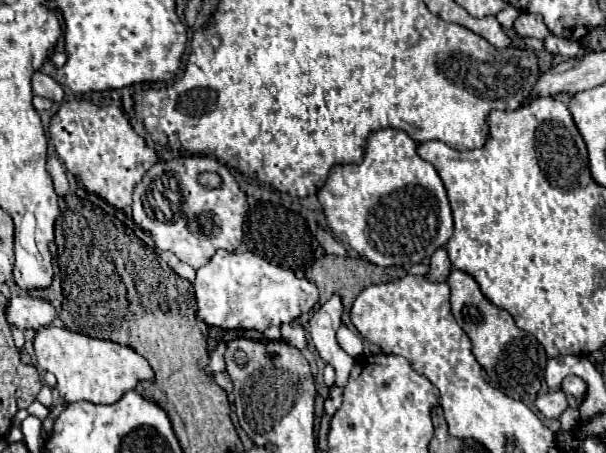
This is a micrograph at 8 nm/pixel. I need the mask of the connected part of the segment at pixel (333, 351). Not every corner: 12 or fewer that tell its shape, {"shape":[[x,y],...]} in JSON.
{"shape":[[339,295],[325,301],[309,319],[309,339],[335,369],[335,385],[349,381],[355,359],[335,333],[341,327]]}

